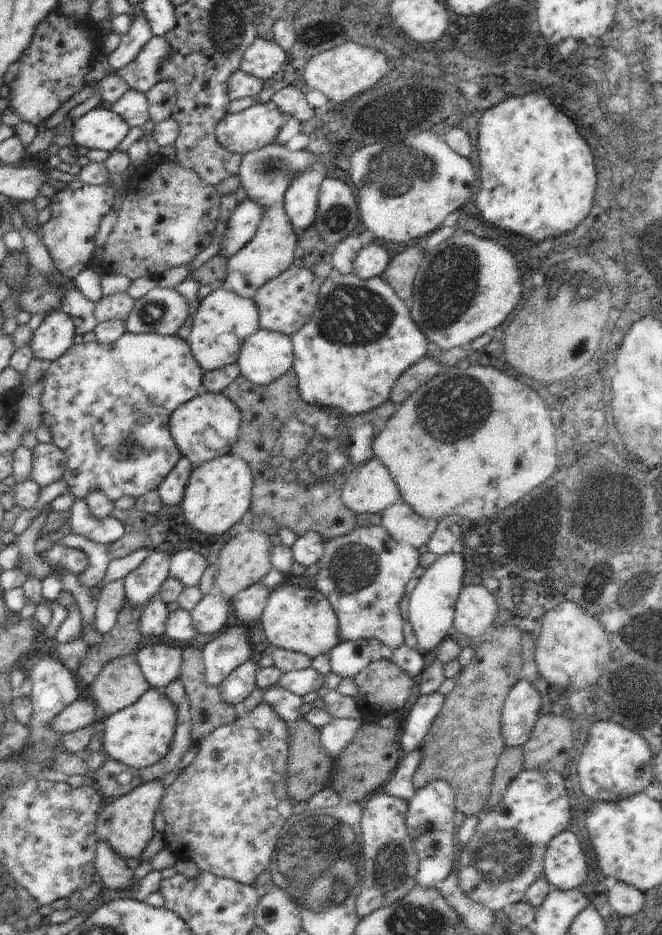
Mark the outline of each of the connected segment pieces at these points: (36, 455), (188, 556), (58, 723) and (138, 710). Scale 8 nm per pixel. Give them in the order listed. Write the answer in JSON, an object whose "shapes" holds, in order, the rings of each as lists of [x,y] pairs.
{"shapes":[[[[39,443],[32,454],[32,471],[30,479],[40,487],[48,486],[60,481],[66,471],[66,456],[64,452],[53,443]]],[[[180,550],[171,555],[169,576],[178,578],[184,587],[198,586],[209,563],[194,550]]],[[[80,697],[73,704],[66,706],[54,720],[52,730],[56,732],[72,733],[86,726],[95,724],[96,704]]],[[[151,687],[135,704],[112,714],[100,723],[103,740],[101,751],[109,759],[128,767],[136,769],[152,767],[161,762],[170,751],[176,722],[176,706],[164,694]]]]}

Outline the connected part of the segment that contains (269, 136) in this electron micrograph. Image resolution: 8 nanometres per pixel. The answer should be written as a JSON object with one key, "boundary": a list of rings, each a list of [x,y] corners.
{"boundary":[[[255,101],[243,111],[226,113],[215,135],[226,150],[245,155],[274,143],[282,126],[283,112],[278,107],[269,109]]]}

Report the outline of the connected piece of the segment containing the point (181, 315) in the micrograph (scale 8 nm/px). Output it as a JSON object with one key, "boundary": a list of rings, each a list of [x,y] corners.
{"boundary":[[[152,288],[134,302],[126,322],[127,332],[176,335],[187,324],[188,310],[186,298],[175,289]]]}

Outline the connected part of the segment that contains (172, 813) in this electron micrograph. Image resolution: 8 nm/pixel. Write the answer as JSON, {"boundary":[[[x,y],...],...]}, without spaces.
{"boundary":[[[262,702],[248,714],[239,712],[232,724],[216,728],[214,732],[208,734],[200,742],[196,758],[192,760],[192,763],[187,768],[182,770],[178,778],[174,780],[174,783],[165,790],[164,797],[160,802],[160,808],[166,820],[166,830],[164,832],[165,847],[170,848],[177,859],[187,859],[196,862],[198,870],[201,870],[201,872],[208,872],[221,878],[233,879],[246,885],[252,885],[262,872],[270,868],[280,830],[286,825],[290,816],[293,815],[294,802],[288,799],[286,793],[287,759],[290,754],[287,742],[289,732],[288,723],[282,720],[278,714],[274,714],[268,704]]]}

